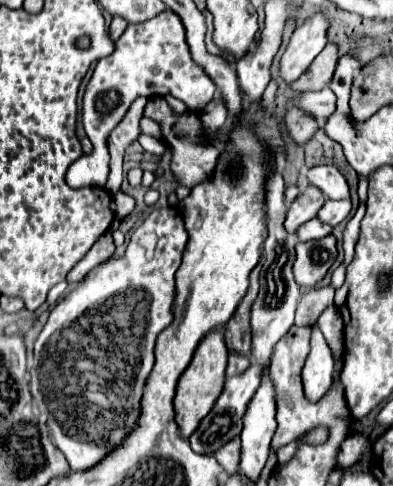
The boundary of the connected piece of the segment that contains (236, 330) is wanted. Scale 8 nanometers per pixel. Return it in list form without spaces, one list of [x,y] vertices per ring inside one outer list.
[[[264,258],[252,270],[252,274],[250,274],[250,288],[248,288],[244,300],[240,302],[238,310],[234,312],[232,320],[228,320],[226,332],[224,332],[226,346],[230,350],[240,352],[240,354],[248,354],[248,350],[250,350],[250,306],[252,306],[256,294],[258,294],[258,274],[260,274],[262,264],[264,264]]]

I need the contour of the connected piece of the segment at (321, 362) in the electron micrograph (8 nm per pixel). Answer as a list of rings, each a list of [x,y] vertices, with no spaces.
[[[313,325],[310,354],[302,368],[302,384],[306,398],[312,402],[320,400],[330,388],[330,376],[332,376],[332,352],[322,332]]]

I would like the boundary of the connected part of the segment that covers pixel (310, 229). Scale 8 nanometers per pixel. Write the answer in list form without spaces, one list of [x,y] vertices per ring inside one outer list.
[[[312,218],[308,224],[302,224],[296,234],[298,234],[298,240],[300,242],[308,242],[308,240],[320,240],[324,236],[328,236],[332,232],[332,226],[320,222],[318,218]]]

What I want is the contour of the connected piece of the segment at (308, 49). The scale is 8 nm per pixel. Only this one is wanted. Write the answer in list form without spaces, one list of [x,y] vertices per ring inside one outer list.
[[[314,14],[310,20],[294,30],[278,68],[278,74],[286,84],[298,80],[302,72],[308,70],[312,60],[324,50],[324,46],[328,44],[326,28],[328,20],[324,18],[324,14]]]

